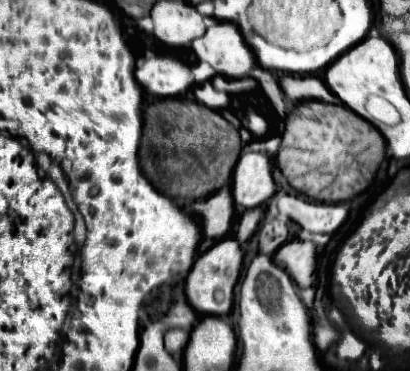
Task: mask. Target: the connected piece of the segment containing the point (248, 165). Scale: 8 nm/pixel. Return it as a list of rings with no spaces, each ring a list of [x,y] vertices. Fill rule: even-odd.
[[[261,152],[241,154],[233,170],[233,198],[243,208],[265,204],[275,194],[271,160]]]

